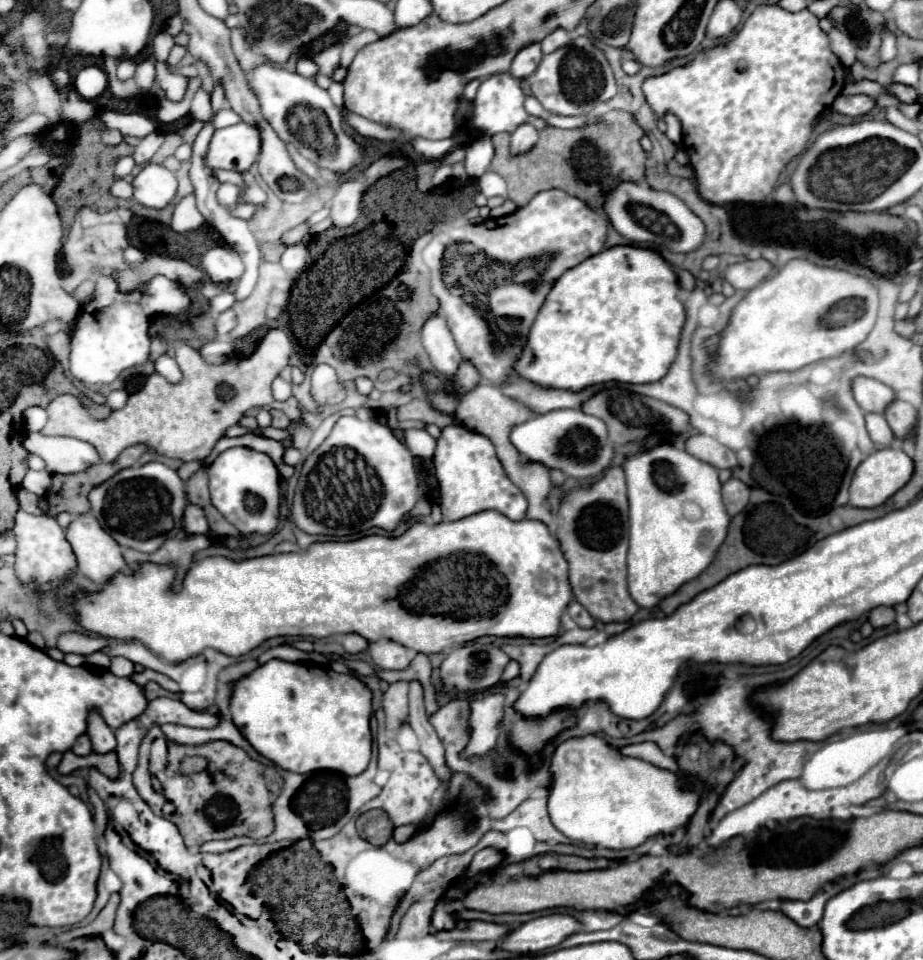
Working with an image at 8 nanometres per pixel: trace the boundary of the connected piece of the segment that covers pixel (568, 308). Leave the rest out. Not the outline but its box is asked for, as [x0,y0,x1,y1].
[513,246,685,392]

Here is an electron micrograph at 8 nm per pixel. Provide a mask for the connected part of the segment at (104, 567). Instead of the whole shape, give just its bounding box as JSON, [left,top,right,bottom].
[67,514,133,586]

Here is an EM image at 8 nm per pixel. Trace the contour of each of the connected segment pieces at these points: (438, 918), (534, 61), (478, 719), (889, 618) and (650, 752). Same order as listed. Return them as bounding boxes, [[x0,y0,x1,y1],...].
[[433,900,455,930],[509,44,543,80],[465,694,503,756],[869,606,895,628],[621,742,681,772]]

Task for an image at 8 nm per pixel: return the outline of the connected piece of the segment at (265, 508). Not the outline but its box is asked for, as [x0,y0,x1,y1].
[209,446,279,534]

